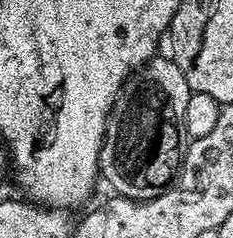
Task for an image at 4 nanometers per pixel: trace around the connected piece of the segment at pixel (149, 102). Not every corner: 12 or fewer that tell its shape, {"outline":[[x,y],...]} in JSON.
{"outline":[[166,55],[116,95],[98,156],[147,201],[182,167],[190,88]]}

